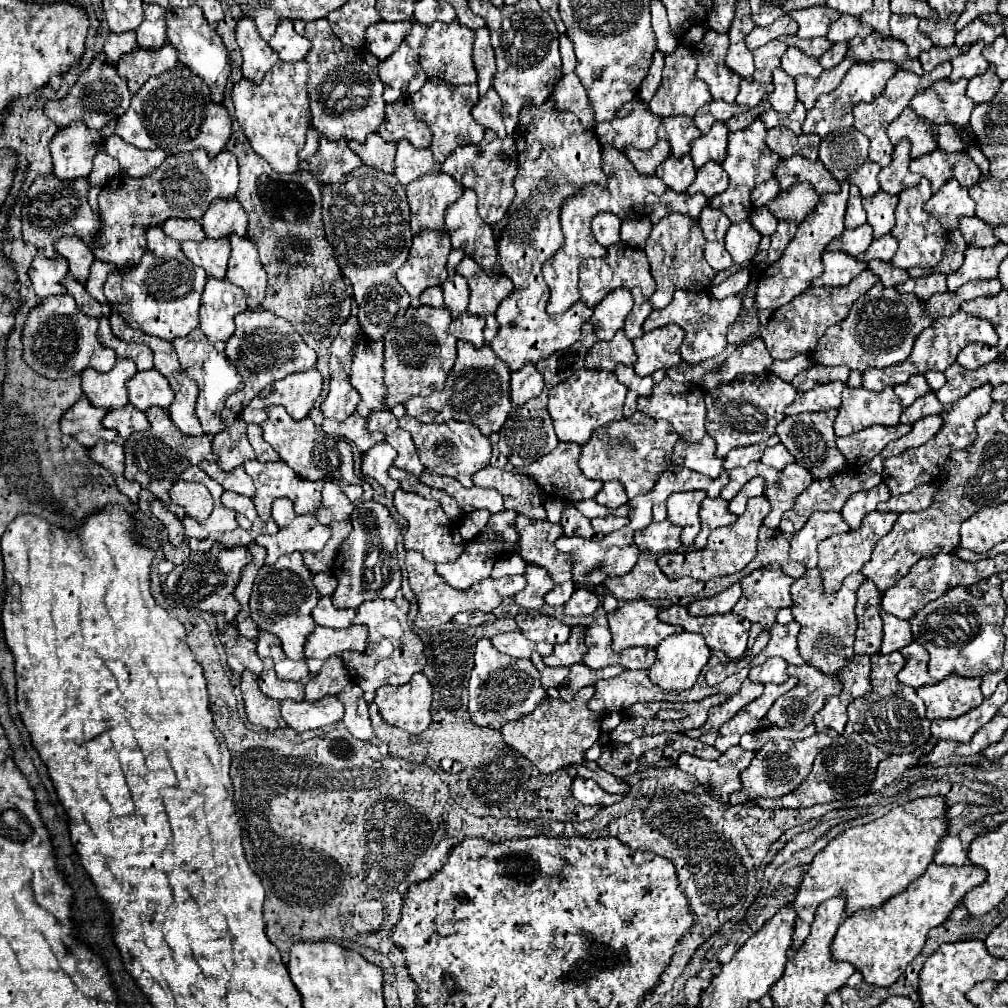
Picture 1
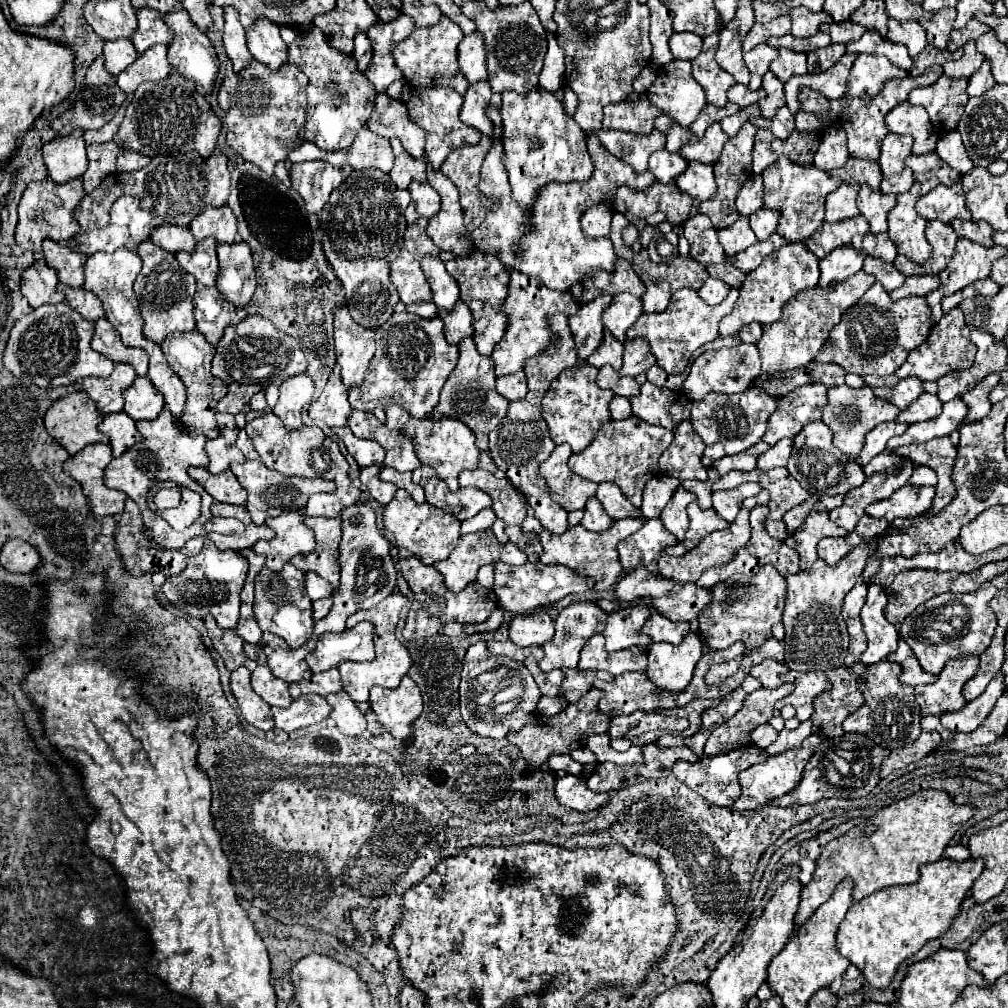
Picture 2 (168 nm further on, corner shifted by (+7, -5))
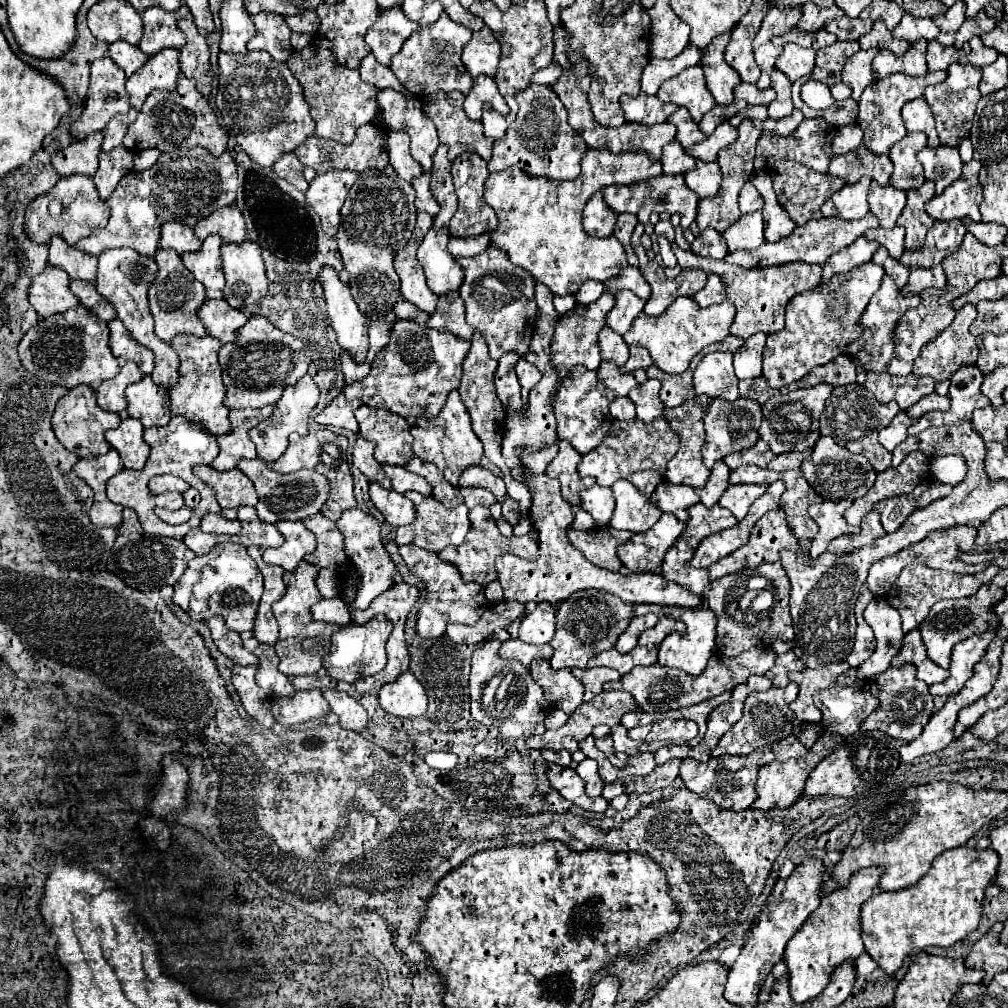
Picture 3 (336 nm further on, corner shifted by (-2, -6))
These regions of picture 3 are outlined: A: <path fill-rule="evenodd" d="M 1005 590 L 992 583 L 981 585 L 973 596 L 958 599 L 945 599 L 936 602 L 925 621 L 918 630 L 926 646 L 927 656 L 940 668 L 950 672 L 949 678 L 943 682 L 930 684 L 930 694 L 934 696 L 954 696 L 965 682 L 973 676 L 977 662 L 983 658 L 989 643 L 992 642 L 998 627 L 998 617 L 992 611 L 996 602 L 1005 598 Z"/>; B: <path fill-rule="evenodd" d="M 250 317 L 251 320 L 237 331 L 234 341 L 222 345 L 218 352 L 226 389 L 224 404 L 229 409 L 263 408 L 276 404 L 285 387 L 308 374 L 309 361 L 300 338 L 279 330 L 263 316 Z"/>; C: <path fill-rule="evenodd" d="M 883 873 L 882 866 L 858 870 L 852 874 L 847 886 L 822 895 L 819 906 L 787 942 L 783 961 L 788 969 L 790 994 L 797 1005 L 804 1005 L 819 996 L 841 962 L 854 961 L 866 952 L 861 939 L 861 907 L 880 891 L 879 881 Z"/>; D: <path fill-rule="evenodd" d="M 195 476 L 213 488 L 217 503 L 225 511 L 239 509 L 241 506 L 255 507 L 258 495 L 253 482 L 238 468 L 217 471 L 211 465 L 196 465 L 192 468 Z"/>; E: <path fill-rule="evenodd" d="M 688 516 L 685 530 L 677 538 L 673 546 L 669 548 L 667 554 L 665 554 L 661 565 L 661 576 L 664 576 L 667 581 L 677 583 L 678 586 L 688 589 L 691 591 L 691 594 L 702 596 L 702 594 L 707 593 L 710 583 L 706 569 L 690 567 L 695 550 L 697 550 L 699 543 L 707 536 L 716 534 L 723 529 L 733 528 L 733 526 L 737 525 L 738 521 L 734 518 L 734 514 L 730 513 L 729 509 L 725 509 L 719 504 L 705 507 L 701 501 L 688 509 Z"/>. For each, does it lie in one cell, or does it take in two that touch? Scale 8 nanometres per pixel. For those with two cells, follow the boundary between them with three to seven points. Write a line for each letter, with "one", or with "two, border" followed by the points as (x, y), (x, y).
A: two, border (994, 628), (991, 627), (959, 641), (951, 650), (948, 669)
B: one
C: one
D: one
E: one

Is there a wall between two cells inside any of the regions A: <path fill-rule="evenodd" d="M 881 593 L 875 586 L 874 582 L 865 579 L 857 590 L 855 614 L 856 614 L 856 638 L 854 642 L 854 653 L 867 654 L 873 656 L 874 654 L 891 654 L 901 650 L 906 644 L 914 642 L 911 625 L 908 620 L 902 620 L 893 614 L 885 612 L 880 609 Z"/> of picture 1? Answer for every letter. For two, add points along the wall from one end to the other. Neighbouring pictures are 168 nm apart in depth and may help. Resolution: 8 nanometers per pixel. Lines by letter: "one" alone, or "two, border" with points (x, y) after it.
A: two, border (880, 609), (879, 615), (882, 623), (882, 637), (879, 644), (880, 652)

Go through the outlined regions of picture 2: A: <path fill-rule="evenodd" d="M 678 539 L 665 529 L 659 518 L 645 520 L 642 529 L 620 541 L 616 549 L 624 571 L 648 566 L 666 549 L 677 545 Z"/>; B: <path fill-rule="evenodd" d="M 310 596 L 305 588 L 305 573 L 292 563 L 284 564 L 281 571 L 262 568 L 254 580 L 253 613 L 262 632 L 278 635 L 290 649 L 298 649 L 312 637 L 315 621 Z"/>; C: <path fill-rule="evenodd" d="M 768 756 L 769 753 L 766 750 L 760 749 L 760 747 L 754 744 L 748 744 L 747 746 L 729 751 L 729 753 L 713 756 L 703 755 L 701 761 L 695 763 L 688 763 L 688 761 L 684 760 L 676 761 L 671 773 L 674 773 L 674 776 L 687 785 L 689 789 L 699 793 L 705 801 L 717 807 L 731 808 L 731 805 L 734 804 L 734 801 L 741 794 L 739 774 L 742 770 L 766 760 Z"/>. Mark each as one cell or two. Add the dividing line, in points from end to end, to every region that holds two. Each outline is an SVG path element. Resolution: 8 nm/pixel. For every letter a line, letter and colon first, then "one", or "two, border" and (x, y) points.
A: one
B: one
C: one

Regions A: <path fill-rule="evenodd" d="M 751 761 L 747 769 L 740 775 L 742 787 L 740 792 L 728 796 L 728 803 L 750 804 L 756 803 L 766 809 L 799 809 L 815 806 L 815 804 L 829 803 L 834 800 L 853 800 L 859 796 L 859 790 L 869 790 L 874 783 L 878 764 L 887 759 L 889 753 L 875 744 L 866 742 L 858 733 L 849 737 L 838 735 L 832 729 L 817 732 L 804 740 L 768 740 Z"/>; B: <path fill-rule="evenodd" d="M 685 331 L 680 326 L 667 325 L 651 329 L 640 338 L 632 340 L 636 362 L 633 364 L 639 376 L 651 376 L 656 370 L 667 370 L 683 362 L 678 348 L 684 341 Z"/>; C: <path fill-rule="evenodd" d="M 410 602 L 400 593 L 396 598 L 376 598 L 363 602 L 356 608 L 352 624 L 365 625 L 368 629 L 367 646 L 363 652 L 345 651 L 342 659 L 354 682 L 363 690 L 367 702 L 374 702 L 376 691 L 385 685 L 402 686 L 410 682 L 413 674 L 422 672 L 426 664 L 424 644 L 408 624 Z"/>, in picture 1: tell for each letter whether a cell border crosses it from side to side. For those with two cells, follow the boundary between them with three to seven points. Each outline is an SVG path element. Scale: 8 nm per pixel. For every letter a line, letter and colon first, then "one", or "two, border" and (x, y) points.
A: two, border (837, 734), (814, 757), (810, 771), (798, 786), (778, 797), (759, 797), (754, 802)
B: one
C: one

